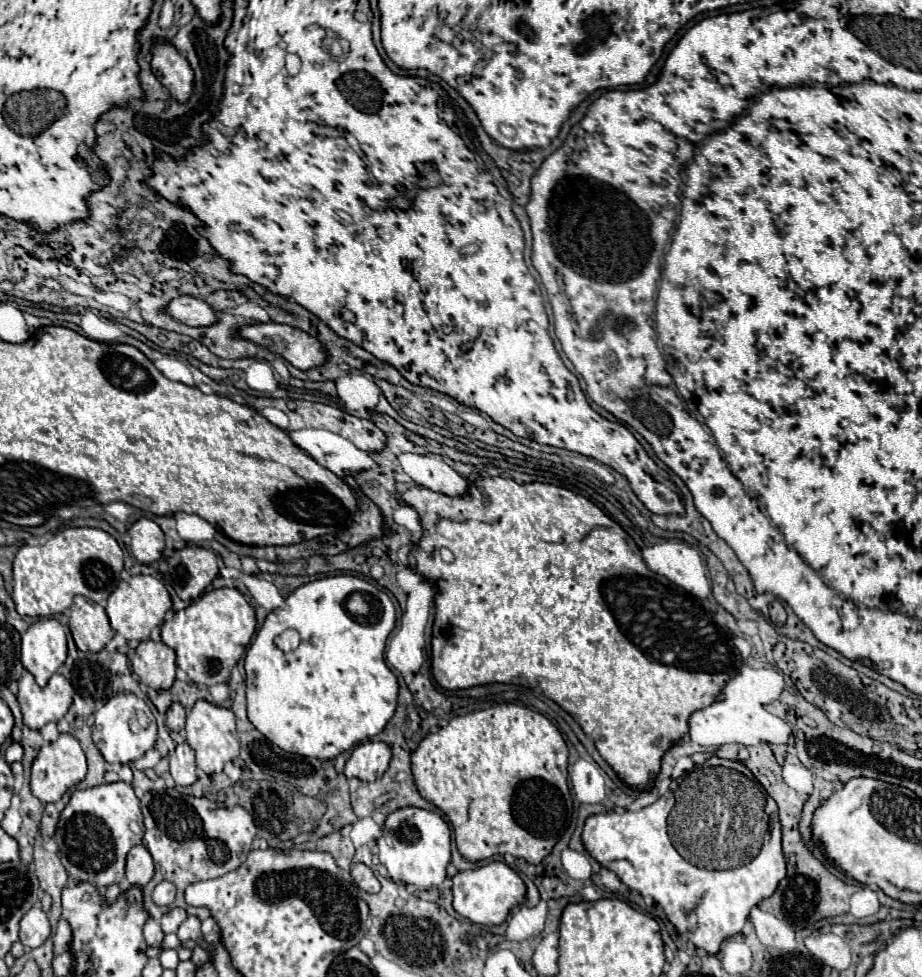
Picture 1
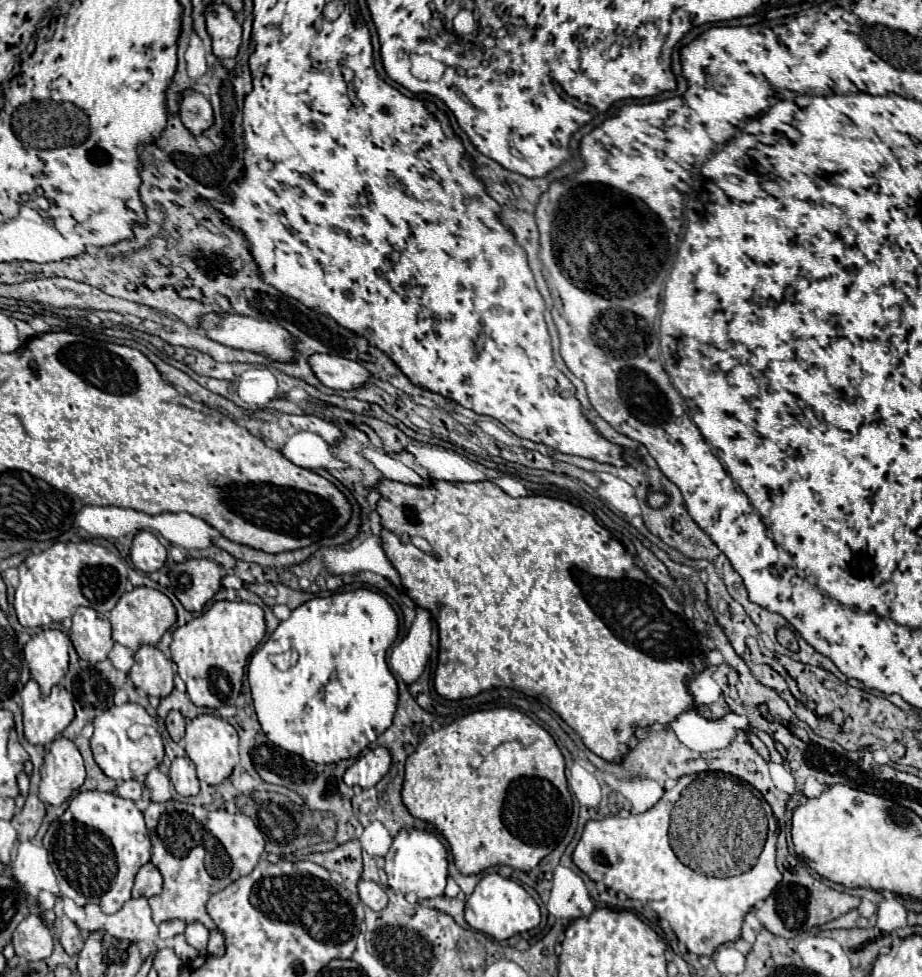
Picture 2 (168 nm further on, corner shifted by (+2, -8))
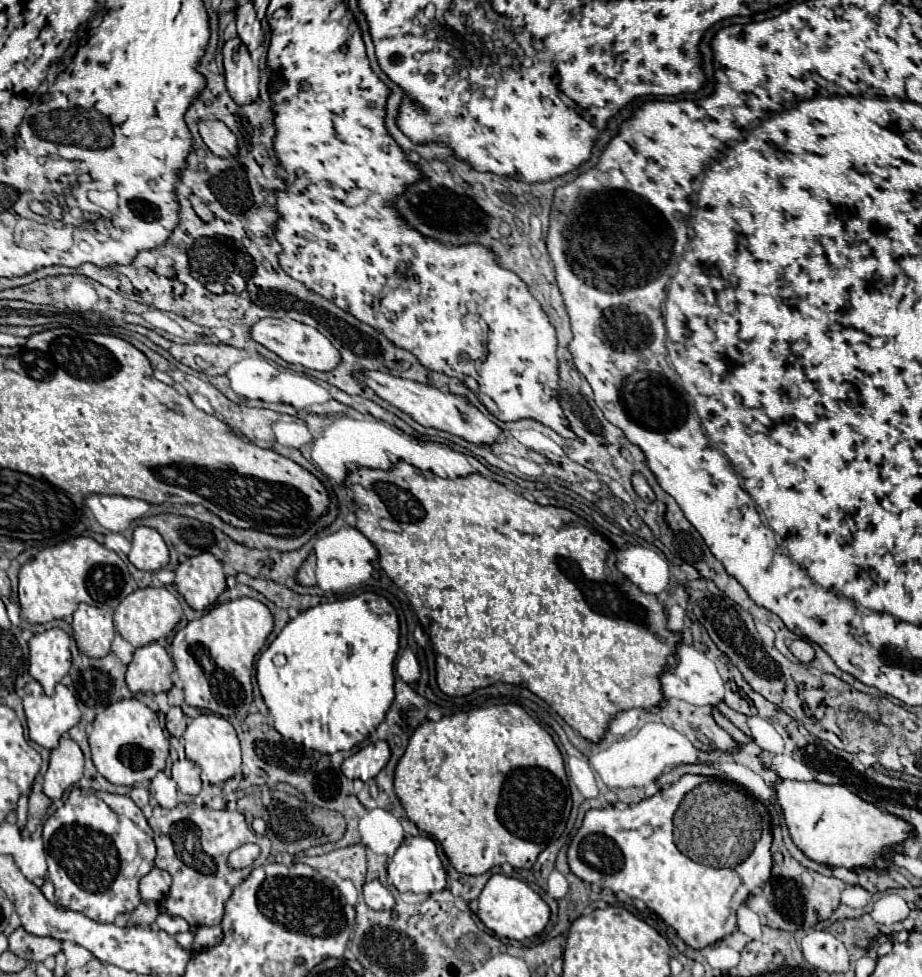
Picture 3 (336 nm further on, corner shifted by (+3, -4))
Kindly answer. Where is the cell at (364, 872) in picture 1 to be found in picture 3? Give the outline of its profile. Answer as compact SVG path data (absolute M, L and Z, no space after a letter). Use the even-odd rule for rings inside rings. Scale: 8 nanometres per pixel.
M378 880L364 884L364 900L374 910L392 910L394 906L394 896Z

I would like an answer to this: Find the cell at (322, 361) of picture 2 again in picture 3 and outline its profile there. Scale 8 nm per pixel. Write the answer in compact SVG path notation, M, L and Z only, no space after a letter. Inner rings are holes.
M364 372L364 376L360 376L360 380L368 388L372 388L382 400L386 400L388 404L406 412L412 420L416 420L424 428L436 428L436 430L454 434L454 436L464 438L466 442L472 442L478 446L492 446L502 438L502 430L488 416L484 416L476 406L472 406L466 396L444 392L430 384L404 380L404 378L398 378L392 374L384 374L384 372Z

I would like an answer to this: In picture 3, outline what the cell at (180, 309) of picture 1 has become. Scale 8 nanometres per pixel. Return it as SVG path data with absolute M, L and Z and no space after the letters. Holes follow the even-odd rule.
M264 318L254 326L252 338L294 366L304 366L308 370L320 370L320 372L332 372L340 364L340 352L332 346L332 342L324 334L320 334L316 328L296 322L296 320Z

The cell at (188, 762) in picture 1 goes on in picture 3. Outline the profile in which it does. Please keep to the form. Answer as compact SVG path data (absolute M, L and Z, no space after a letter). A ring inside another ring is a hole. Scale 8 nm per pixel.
M188 758L176 760L172 766L172 778L178 784L178 790L182 794L198 794L200 792L200 766L194 764Z

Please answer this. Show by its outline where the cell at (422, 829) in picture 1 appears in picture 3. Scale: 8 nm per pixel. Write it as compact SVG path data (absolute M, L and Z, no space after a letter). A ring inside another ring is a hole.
M408 836L404 844L396 850L394 858L388 864L388 880L398 888L398 892L412 894L434 894L446 886L446 870L438 858L436 842L428 836Z

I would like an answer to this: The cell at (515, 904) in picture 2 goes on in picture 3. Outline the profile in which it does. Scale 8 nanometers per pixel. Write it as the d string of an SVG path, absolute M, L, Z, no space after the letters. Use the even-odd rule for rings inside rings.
M494 874L478 898L478 918L500 938L524 940L540 934L550 920L550 906L528 884L518 878Z

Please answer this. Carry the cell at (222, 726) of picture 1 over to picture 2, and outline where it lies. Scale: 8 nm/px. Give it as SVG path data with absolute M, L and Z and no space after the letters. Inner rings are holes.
M201 714L187 722L187 734L185 734L185 752L191 758L191 762L197 766L197 778L215 786L221 784L231 770L239 764L239 752L237 752L237 730L223 718Z

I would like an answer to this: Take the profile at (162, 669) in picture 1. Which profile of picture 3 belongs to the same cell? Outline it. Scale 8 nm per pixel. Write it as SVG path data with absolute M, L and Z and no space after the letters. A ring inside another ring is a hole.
M158 642L136 648L132 662L128 664L126 684L136 692L168 692L172 688L172 658Z

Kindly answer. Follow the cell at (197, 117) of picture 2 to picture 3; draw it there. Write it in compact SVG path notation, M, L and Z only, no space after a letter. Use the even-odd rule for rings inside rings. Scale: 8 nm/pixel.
M200 120L200 136L206 146L220 158L238 156L238 138L220 120Z

